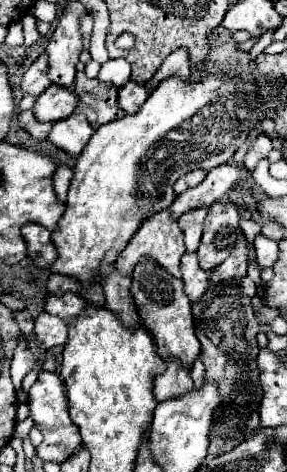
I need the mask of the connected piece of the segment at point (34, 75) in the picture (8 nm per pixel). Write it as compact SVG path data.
M42 53L42 55L30 65L30 69L24 73L20 87L22 87L24 95L34 95L34 97L38 97L38 93L42 93L48 85L50 85L50 81L48 81L48 55Z

